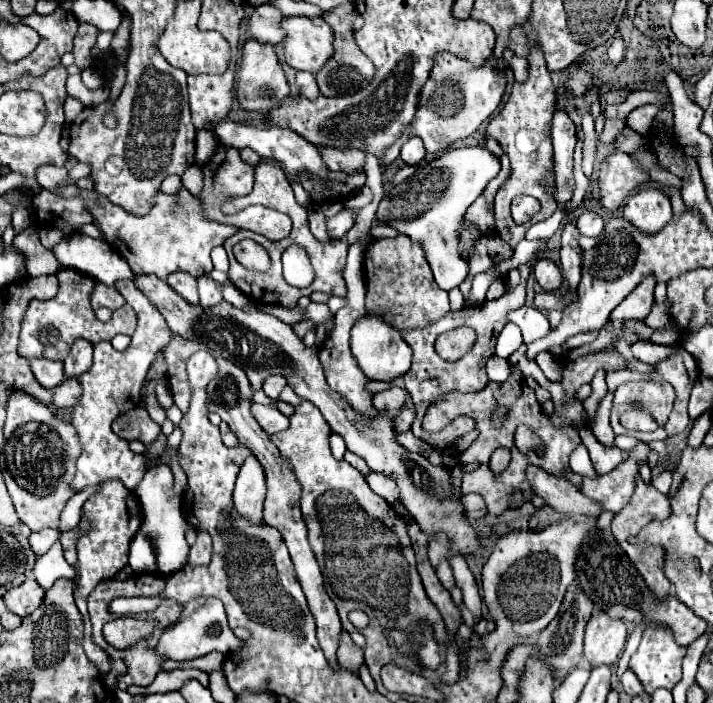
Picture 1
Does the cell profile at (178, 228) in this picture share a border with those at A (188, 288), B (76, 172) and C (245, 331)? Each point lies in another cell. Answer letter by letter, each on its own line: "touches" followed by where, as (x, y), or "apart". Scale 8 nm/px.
A: touches (182, 271)
B: touches (69, 181)
C: touches (151, 273)

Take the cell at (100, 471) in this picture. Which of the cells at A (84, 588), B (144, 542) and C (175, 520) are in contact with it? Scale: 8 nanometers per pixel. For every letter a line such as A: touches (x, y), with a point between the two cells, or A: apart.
A: touches (120, 481)
B: apart
C: touches (140, 480)

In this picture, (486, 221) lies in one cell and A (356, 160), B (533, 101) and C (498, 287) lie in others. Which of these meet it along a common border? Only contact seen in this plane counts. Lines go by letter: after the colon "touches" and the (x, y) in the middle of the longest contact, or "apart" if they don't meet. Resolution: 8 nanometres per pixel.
A: apart
B: touches (494, 217)
C: apart

